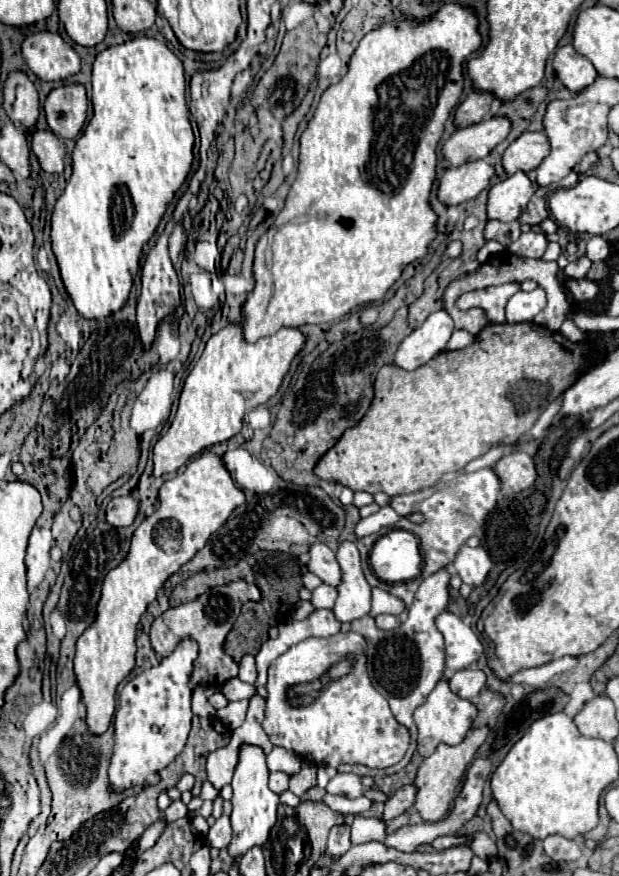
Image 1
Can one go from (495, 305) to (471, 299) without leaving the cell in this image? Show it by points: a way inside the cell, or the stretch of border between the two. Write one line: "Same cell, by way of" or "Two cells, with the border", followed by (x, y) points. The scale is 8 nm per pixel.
Same cell, by way of (484, 298)

